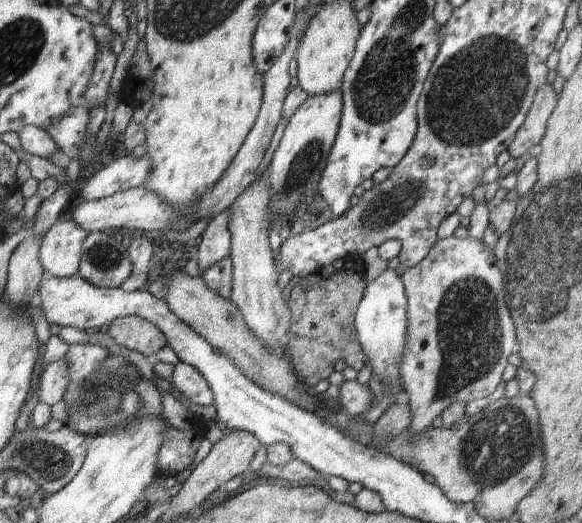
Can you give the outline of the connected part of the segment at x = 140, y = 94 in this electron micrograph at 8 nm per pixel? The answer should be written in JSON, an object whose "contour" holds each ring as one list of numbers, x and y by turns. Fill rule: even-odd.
{"contour":[[145,35,139,40,121,87,121,100,133,111,139,109,142,102,153,95,155,89,155,77,153,77,155,69,147,55]]}

